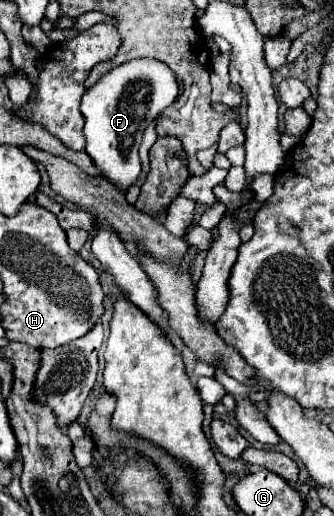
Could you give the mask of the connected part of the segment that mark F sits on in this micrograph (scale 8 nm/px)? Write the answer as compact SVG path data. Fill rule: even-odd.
M138 57L126 65L118 65L102 75L90 89L86 89L80 111L84 115L84 135L86 153L92 157L94 165L126 193L140 177L142 165L138 157L138 147L142 143L142 133L152 123L160 111L172 105L178 97L178 81L162 61L152 61L150 57Z

